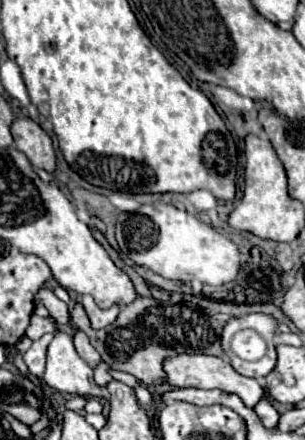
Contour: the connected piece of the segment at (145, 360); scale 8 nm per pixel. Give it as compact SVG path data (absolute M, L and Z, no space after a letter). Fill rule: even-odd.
M137 296L133 304L123 306L121 316L115 324L103 328L103 330L93 330L89 324L89 318L83 310L83 304L77 302L71 308L71 322L77 330L85 332L91 340L91 344L99 350L103 356L103 362L111 370L121 370L133 374L139 382L151 386L151 384L163 384L165 382L165 372L161 370L161 362L173 354L187 352L187 354L213 354L221 356L221 324L205 314L199 306L195 312L195 306L189 306L187 302L177 302L165 306L153 298L141 298ZM197 320L197 324L195 324Z

